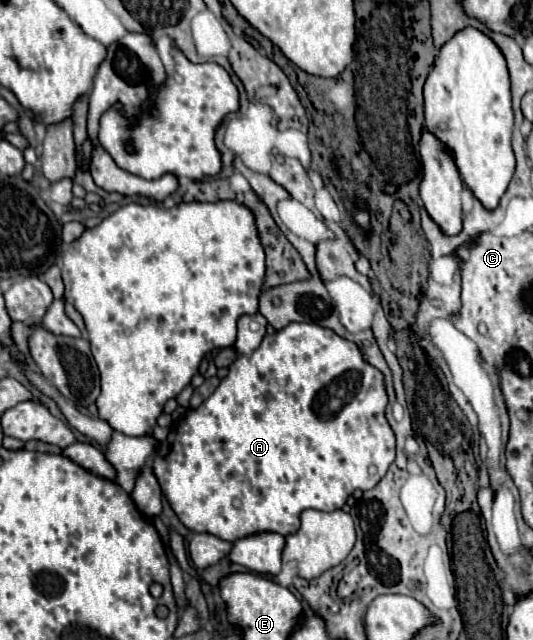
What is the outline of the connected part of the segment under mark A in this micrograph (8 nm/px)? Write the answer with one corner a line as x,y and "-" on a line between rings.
290,323
276,333
266,335
260,347
252,355
240,355
230,365
230,373
220,381
218,389
208,399
204,399
198,409
188,411
186,417
180,423
176,423
176,427
170,431
166,439
164,449
158,447
152,459
154,461
152,467
170,507
174,509
178,519
196,533
212,533
230,543
254,531
274,531
280,535
292,535
300,527
300,513
304,509
318,509
318,511
342,509
346,499
356,489
368,491
386,475
396,455
394,431
386,421
386,405
388,405
388,395
384,389
384,375
368,361
364,361
356,343
338,337
332,329
320,327
316,323

